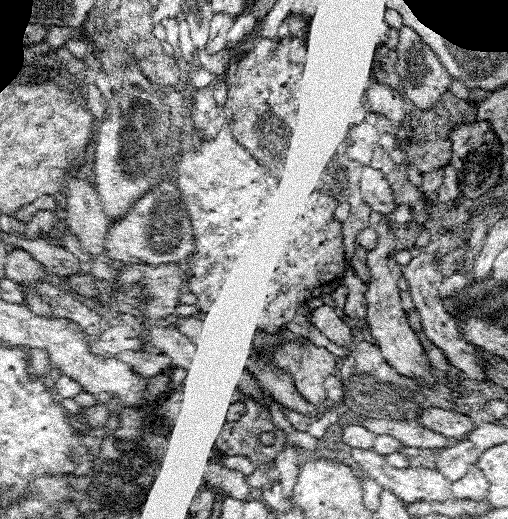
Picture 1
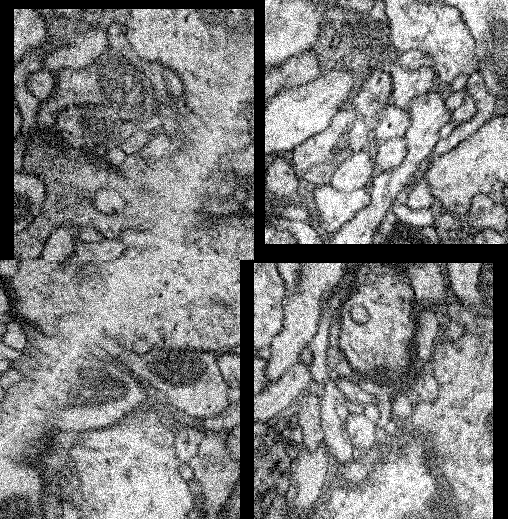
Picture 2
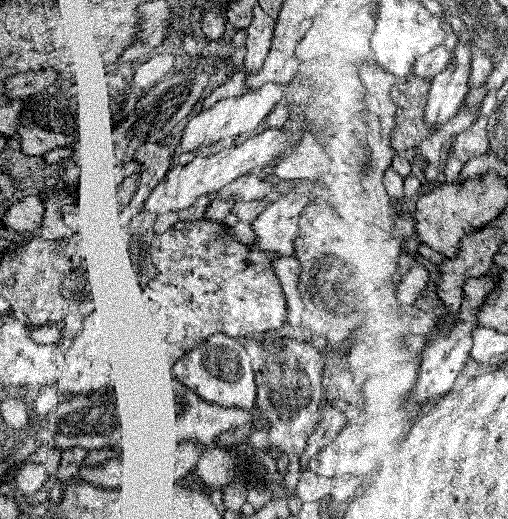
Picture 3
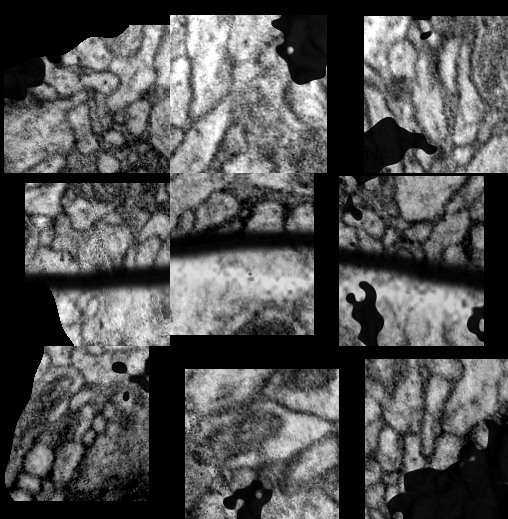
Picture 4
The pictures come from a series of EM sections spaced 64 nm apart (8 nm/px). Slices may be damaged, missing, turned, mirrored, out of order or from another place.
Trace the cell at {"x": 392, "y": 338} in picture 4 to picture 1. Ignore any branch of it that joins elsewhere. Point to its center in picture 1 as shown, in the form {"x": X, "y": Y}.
{"x": 119, "y": 338}

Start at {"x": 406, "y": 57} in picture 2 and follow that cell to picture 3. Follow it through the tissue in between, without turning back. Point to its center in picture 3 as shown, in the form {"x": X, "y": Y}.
{"x": 428, "y": 66}

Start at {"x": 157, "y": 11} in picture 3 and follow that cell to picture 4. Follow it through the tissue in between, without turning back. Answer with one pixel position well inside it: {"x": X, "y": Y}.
{"x": 80, "y": 117}

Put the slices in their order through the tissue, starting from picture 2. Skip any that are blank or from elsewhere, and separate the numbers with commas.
2, 1, 4, 3

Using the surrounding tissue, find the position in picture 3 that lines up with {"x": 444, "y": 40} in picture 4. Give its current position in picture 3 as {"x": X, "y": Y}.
{"x": 478, "y": 67}

